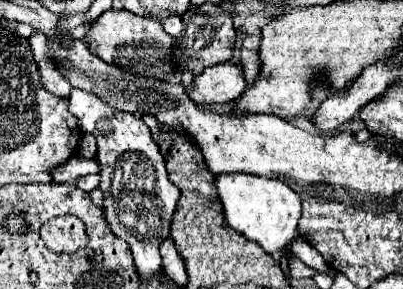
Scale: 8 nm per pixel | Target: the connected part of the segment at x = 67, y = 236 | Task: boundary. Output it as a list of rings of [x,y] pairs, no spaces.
[[[60,215],[46,221],[40,229],[44,245],[54,253],[72,253],[88,245],[84,223],[72,215]]]

